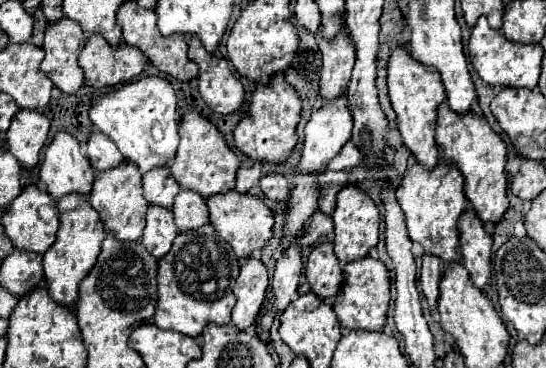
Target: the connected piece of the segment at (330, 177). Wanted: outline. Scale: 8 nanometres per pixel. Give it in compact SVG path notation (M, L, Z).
M321 171L317 175L319 179L319 211L325 215L331 215L335 209L335 195L349 183L347 171Z

